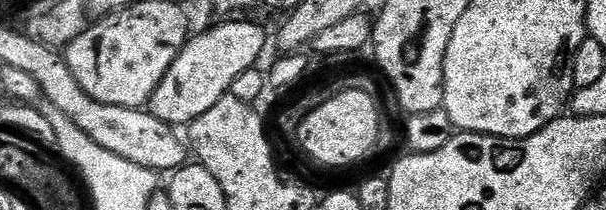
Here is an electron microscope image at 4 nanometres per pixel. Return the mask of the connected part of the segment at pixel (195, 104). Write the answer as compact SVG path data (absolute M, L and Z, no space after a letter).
M235 20L220 21L223 22L220 26L215 26L212 30L197 35L196 38L195 35L188 37L183 51L177 56L177 60L173 60L169 72L165 72L161 84L157 84L151 97L149 109L153 116L157 116L157 120L169 124L172 128L190 127L191 122L197 120L197 116L205 116L205 112L209 112L209 108L213 108L217 100L228 97L233 80L237 80L241 72L256 69L258 62L255 61L262 56L263 49L267 46L266 32L255 22L231 21Z

